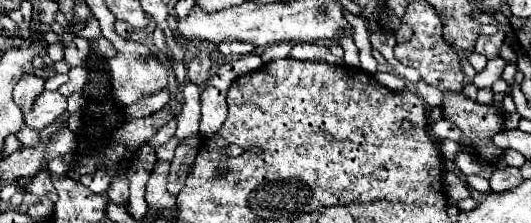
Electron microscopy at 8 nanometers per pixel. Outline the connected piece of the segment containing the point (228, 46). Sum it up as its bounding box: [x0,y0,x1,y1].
[218,42,254,56]

